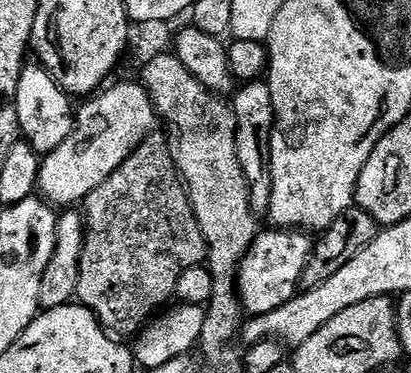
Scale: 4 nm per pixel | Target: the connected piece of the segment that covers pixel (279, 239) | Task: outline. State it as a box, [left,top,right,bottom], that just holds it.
[238,228,314,315]

